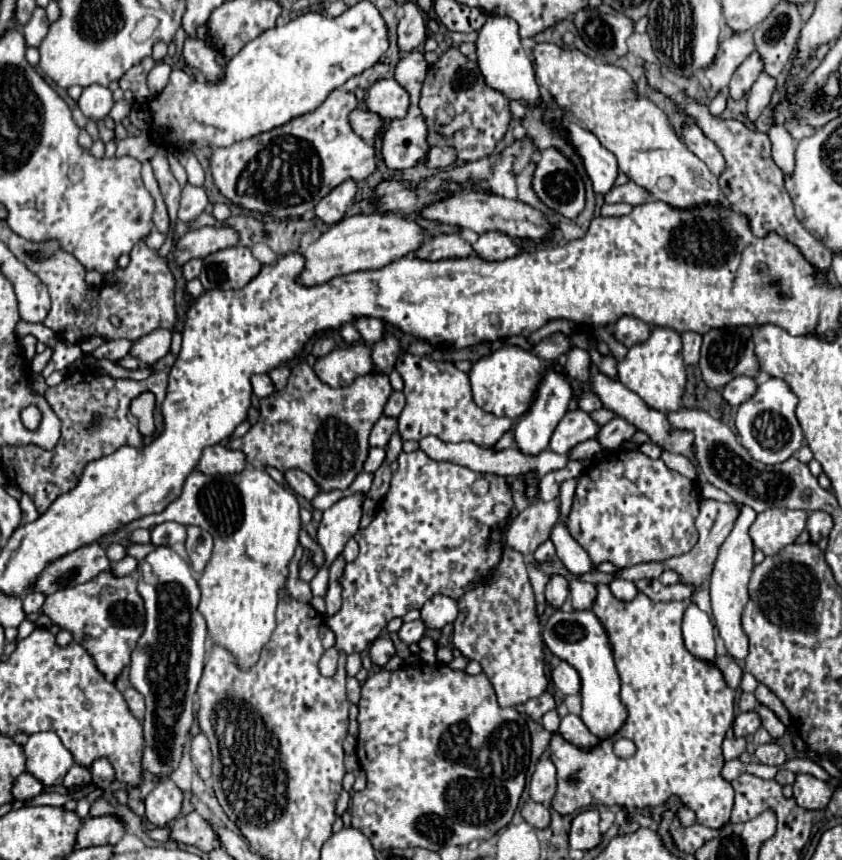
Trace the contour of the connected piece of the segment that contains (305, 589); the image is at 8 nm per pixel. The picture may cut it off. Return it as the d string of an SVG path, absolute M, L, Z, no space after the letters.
M299 544L295 550L293 559L291 559L291 563L289 563L289 577L287 577L285 587L287 587L287 591L289 591L295 599L309 603L311 597L313 597L313 595L311 595L311 587L309 587L309 583L305 583L305 581L299 579L299 559L302 558L303 551L304 548Z

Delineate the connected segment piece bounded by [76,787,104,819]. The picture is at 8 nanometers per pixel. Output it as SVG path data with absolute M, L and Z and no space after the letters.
M97 787L97 789L93 793L87 795L87 797L84 797L83 799L80 799L77 802L77 808L76 808L77 814L81 818L85 819L89 815L90 807L93 801L97 799L99 796L101 796L103 793L104 790Z

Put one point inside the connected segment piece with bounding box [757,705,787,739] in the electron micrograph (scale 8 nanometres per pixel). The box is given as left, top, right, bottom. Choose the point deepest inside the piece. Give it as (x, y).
(776, 729)

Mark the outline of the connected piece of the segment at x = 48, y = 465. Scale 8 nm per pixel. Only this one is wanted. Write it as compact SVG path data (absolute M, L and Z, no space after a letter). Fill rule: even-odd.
M171 353L159 359L155 363L155 373L145 381L113 379L107 375L99 375L95 369L83 369L69 373L67 379L63 379L57 387L49 387L45 391L45 399L49 401L49 405L63 423L61 439L53 451L43 451L37 445L3 447L1 465L7 481L17 485L23 493L27 493L39 513L45 513L59 495L75 487L87 463L107 457L123 445L143 447L143 435L137 427L137 419L129 411L129 405L133 399L147 391L151 391L156 397L157 404L161 405L167 393L167 373L173 367L173 363L175 357ZM97 415L101 417L101 423L91 425L91 421Z

